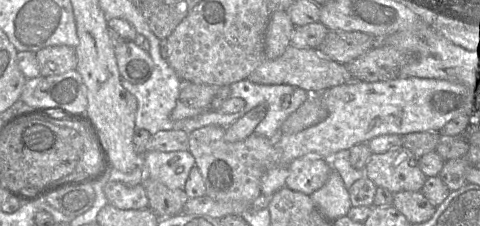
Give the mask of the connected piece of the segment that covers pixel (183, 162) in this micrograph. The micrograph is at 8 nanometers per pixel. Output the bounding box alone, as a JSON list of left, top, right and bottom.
[141,151,195,190]

